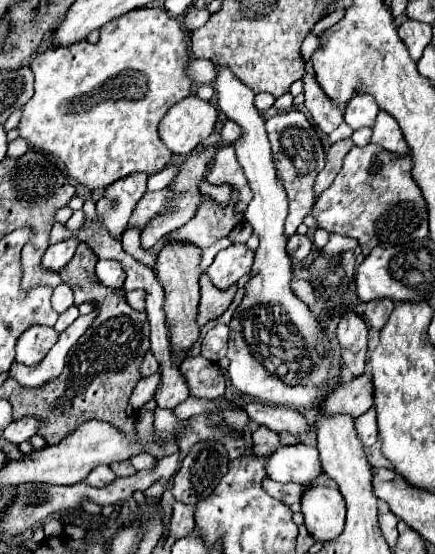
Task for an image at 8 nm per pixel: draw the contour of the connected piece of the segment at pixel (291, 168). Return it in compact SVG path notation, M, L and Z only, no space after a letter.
M288 111L288 113L276 113L266 121L266 131L268 131L268 139L272 145L272 155L274 155L274 165L278 171L278 177L288 193L288 203L290 203L290 211L286 217L286 229L284 233L290 237L296 233L298 225L302 223L302 219L310 213L312 205L314 205L314 193L312 193L312 185L316 175L322 171L324 167L324 151L322 151L322 143L316 135L316 131L312 129L312 125L308 123L306 115L302 111Z

